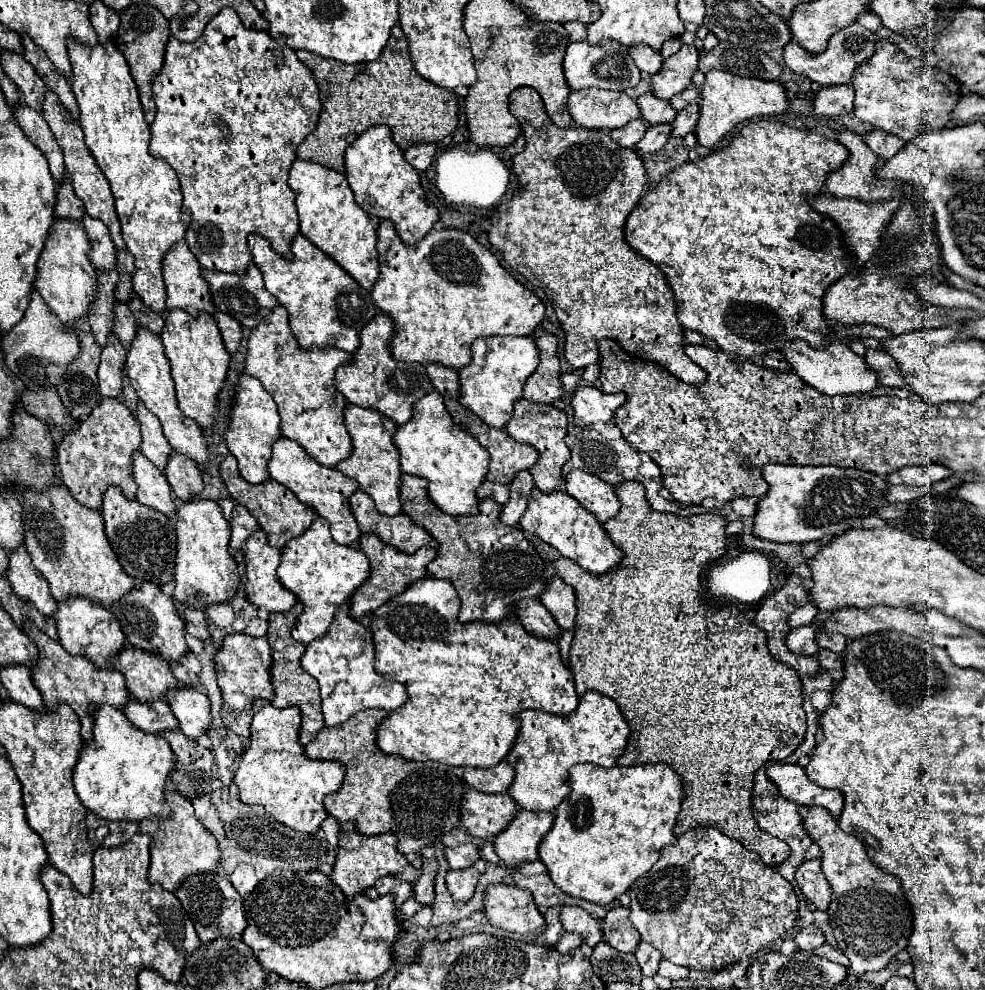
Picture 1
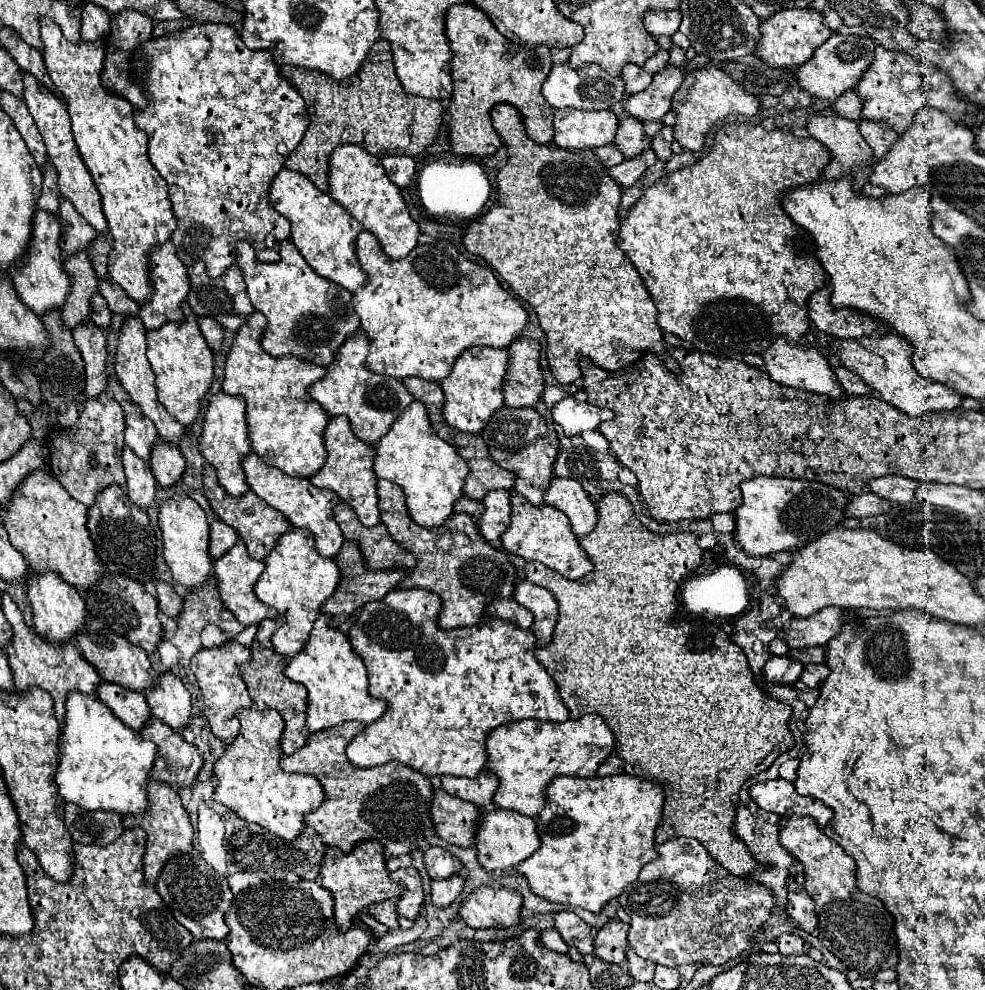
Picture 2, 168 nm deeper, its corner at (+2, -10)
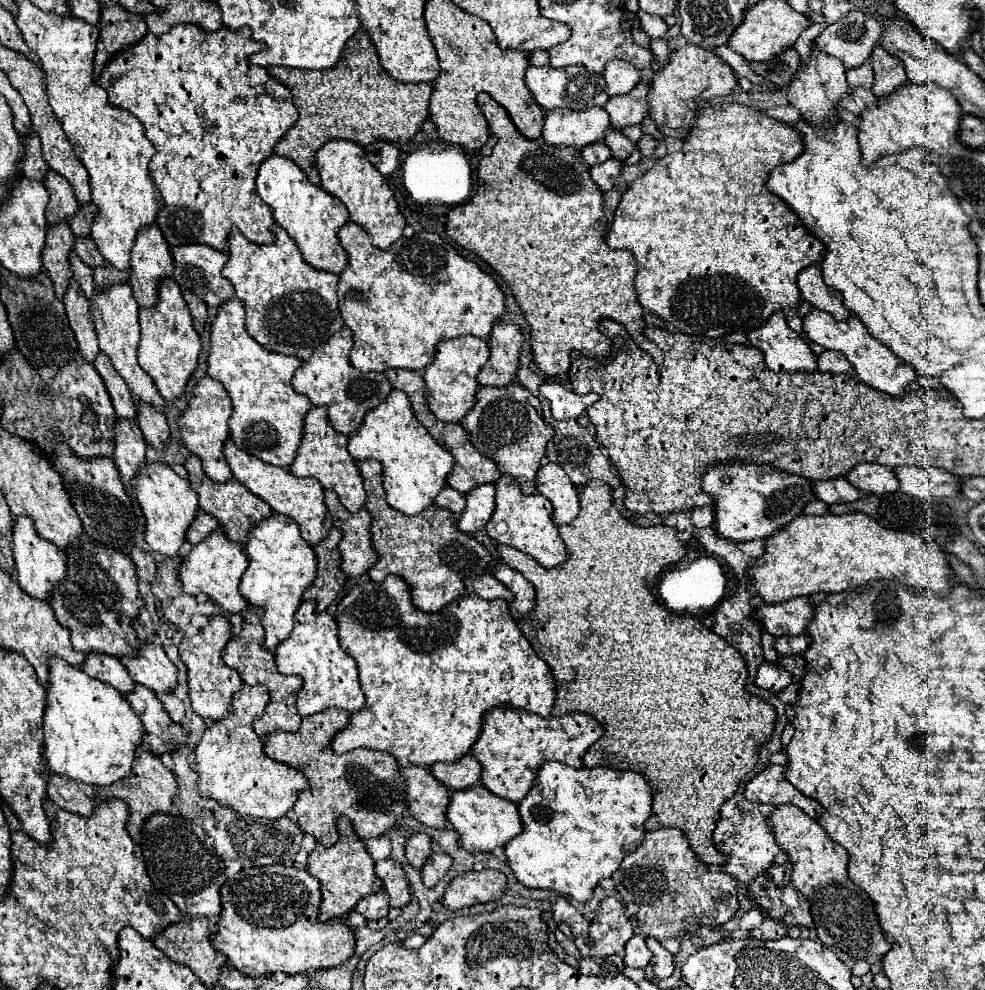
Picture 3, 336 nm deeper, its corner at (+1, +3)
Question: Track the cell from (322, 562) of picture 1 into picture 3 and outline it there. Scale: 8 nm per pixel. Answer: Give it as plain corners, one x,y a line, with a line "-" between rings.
271,514
249,528
243,554
247,556
249,566
241,576
239,594
249,602
249,606
261,606
265,610
261,618
261,626
265,630
263,646
267,650
275,650
275,646
291,634
295,608
301,604
305,588
311,580
315,580
315,554
301,538
295,520
279,514

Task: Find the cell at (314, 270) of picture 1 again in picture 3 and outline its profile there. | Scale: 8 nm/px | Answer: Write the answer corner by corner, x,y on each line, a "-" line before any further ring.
273,226
271,232
275,234
275,242
259,246
249,242
239,228
231,228
229,260
221,274
233,284
235,296
243,302
245,330
255,342
263,344
269,352
307,360
319,344
343,328
335,298
339,276
311,268
283,228

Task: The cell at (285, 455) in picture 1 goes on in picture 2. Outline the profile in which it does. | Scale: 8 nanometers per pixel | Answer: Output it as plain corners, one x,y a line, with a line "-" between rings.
250,453
242,461
242,467
246,473
246,483
260,499
264,499
274,509
280,509
294,527
304,527
314,533
316,549
322,557
336,557
338,555
338,551
344,543
344,535
342,535
338,523
334,521
334,507
340,503
340,497
334,491
310,485
312,481
308,477
290,477
284,471
280,471
278,467
264,463
254,453

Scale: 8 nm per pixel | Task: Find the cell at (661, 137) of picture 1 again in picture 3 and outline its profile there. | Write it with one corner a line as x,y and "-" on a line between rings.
607,160
603,164
597,164
591,168
591,180
597,184
597,188
601,192
609,192
617,180
617,176
621,174
621,160

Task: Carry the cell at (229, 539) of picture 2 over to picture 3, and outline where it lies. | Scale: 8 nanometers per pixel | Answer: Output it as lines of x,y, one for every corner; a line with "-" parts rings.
197,512
195,514
195,520
189,524
187,528
187,534
185,534
185,540
189,544
197,544
199,540
203,540
209,532
217,530
219,524
215,524
215,518
213,516
207,516
205,512

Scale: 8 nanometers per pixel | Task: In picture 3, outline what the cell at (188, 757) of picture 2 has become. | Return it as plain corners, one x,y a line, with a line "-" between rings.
135,684
133,692
125,698
143,724
143,744
147,744
151,752
173,752
185,744
187,734
179,724
171,722
163,704
155,698
155,692
143,684

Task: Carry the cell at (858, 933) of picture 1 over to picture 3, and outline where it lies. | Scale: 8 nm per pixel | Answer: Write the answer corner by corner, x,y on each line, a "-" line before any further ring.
791,804
777,806
767,818
767,824
777,846
787,852
793,864
793,886
811,904
811,916
819,940
829,948
847,952
855,960
883,956
889,950
889,944
879,928
871,898
863,890
859,890
847,876
847,850
835,844
817,824
817,820
809,818
801,808
795,808

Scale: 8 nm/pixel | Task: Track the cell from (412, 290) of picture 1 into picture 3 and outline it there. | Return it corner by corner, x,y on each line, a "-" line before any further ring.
347,222
339,228
337,232
337,238
339,238
339,244
345,248
347,252
347,266
345,270
339,274
339,284
337,284
337,298
339,298
339,312
341,312
341,318
345,322
345,326
351,330
353,334
353,350
349,354
349,362
355,370
359,372
385,372
389,368
403,368
403,370
415,370
415,372
421,372
435,356
435,344
439,340
445,340
445,338
459,338
459,336
477,336
477,338
487,338
495,320
503,314
505,310
505,296
503,292
499,290
497,282
493,280
491,274
485,274
475,262
459,256
453,246
449,246
441,236
433,234
433,232
419,232
415,234
413,238
399,238
397,242
393,242
387,250
379,250
379,248
371,248
371,238
367,236
367,232
363,232
363,228
359,228
355,222

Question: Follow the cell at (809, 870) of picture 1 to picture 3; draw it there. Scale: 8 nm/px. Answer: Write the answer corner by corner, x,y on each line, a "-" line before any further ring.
773,864
769,870
759,874
749,886
747,896
753,906
761,908
769,918
783,926
813,926
807,900
791,884
791,864

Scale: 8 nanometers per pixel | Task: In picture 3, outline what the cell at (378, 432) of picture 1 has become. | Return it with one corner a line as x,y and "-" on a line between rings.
313,406
311,412
307,412
303,420
301,444
297,448
293,464
289,466
289,472
299,478
317,478
323,488
331,488
339,496
339,502
349,512
359,512
363,508
363,480
359,480
359,472
355,472
355,460
347,452
347,438
339,436
339,432
327,424
327,408

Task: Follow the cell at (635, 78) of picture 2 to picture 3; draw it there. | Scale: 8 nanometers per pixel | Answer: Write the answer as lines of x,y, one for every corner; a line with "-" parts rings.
613,60
611,64
607,64
603,78
607,82
607,94
621,96
631,92
637,86
637,82
641,80
641,72
639,68
635,68
633,64
627,64
625,60

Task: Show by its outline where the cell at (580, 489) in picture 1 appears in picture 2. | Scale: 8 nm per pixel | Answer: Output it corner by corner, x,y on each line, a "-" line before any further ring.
554,477
544,503
564,511
572,523
572,531
578,537
588,535
598,523
598,507
590,501
590,495
576,479

